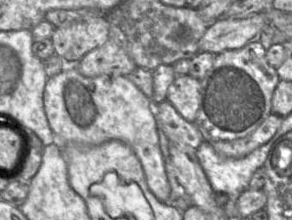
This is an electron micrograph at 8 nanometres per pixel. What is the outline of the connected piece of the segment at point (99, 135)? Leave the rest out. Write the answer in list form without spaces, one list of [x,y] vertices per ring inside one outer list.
[[[66,64],[63,71],[47,79],[44,108],[51,130],[58,140],[64,143],[99,145],[110,140],[117,140],[130,146],[141,163],[152,194],[161,202],[169,199],[171,186],[159,144],[155,104],[127,76],[85,77],[78,71],[76,64]]]

